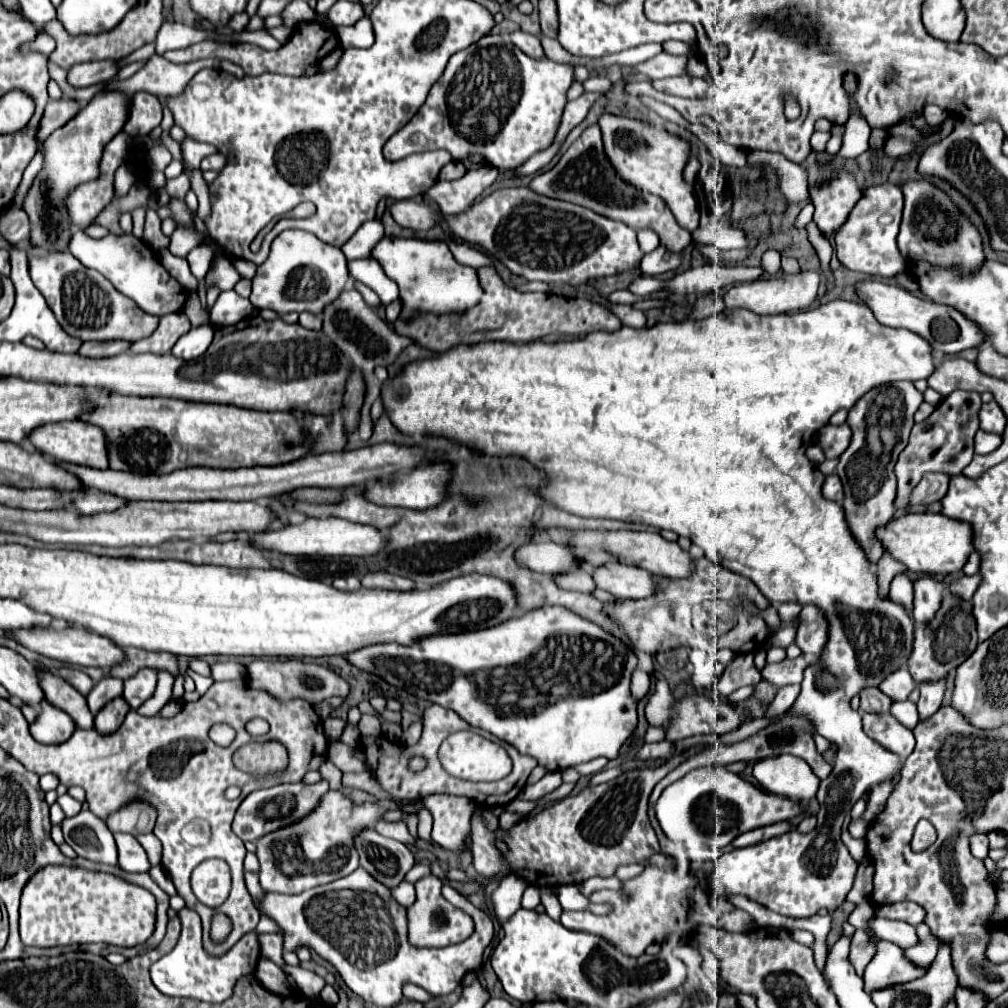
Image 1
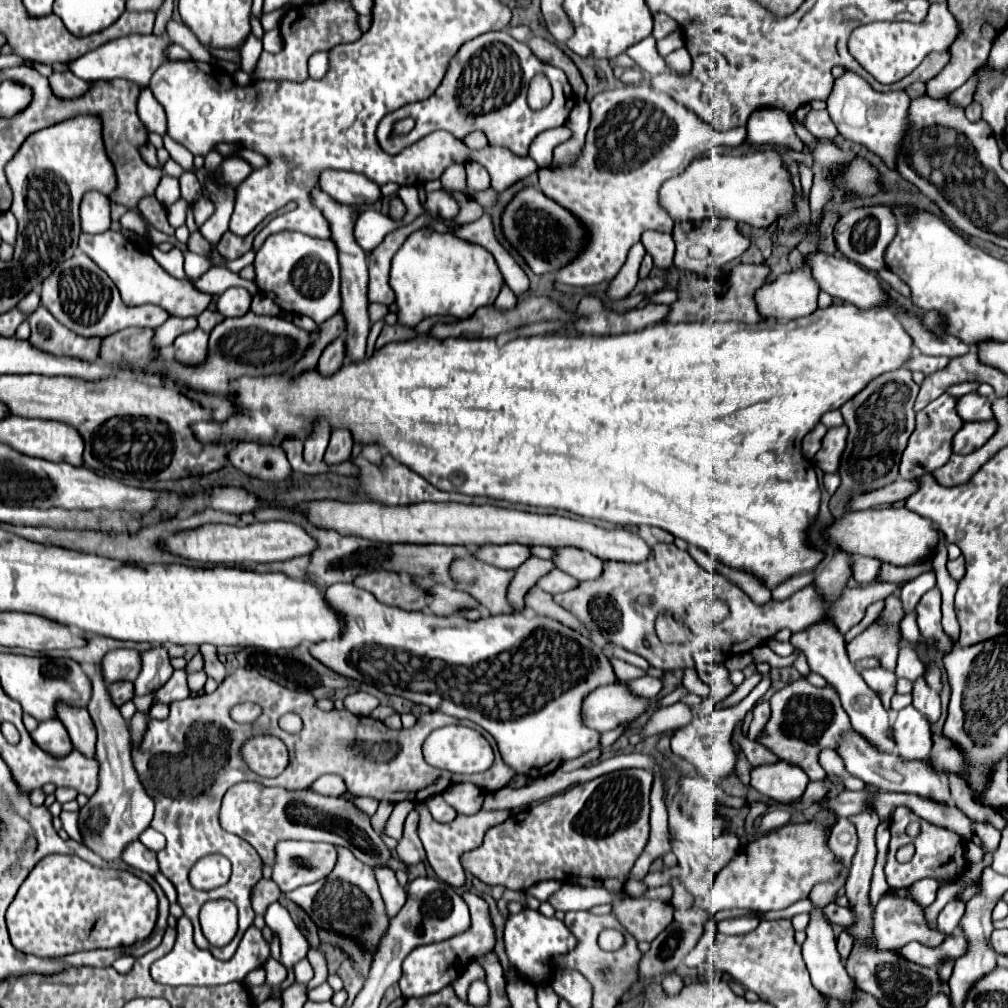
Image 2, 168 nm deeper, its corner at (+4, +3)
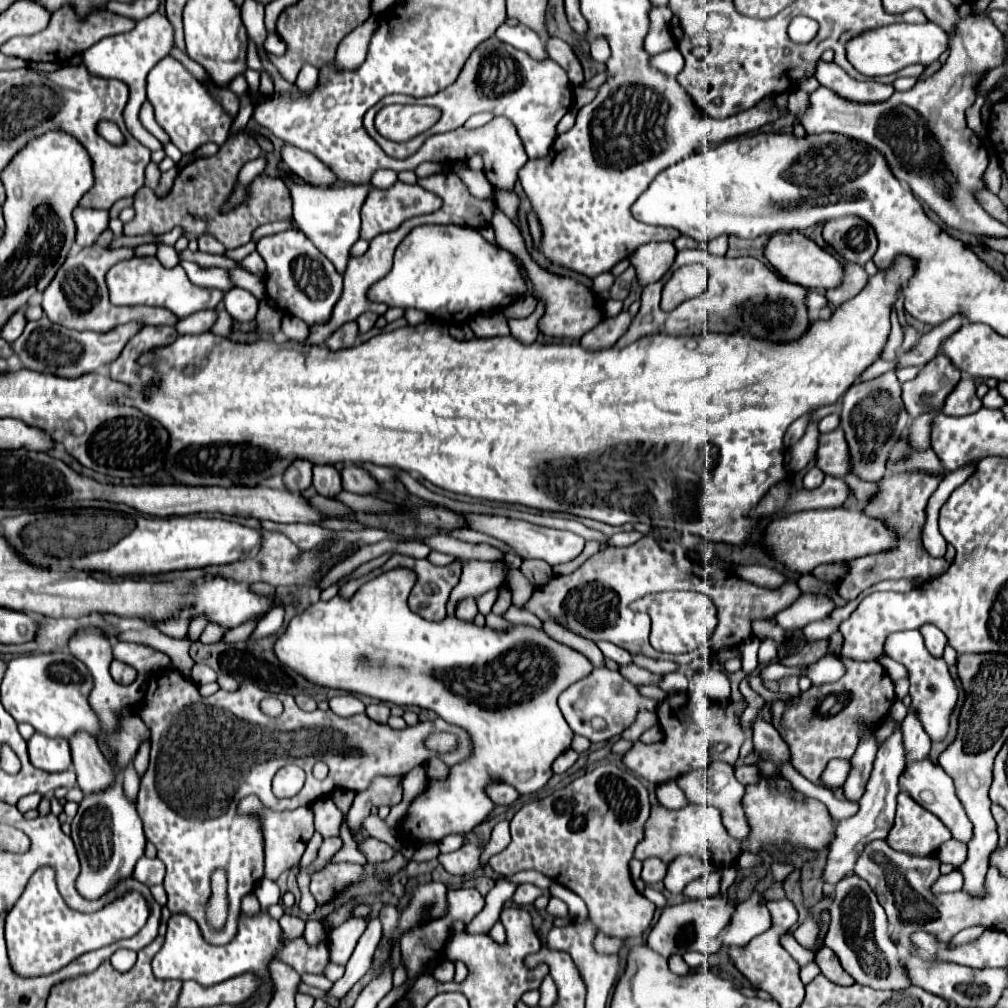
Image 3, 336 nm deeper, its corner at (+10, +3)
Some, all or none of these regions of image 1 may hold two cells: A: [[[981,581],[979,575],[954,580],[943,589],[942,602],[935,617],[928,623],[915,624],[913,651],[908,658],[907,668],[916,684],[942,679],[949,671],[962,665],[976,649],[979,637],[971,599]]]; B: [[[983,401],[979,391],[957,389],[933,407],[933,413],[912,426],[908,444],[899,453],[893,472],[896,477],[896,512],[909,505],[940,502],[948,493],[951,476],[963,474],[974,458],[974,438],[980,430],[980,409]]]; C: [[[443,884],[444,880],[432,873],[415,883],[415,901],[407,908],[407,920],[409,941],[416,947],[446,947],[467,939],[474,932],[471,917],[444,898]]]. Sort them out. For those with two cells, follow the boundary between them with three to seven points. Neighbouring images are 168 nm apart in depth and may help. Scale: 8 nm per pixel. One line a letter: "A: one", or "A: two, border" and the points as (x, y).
A: two, border (947, 587), (965, 599), (970, 600)
B: two, border (951, 475), (940, 471), (928, 471), (912, 490), (910, 496), (911, 504)
C: one

